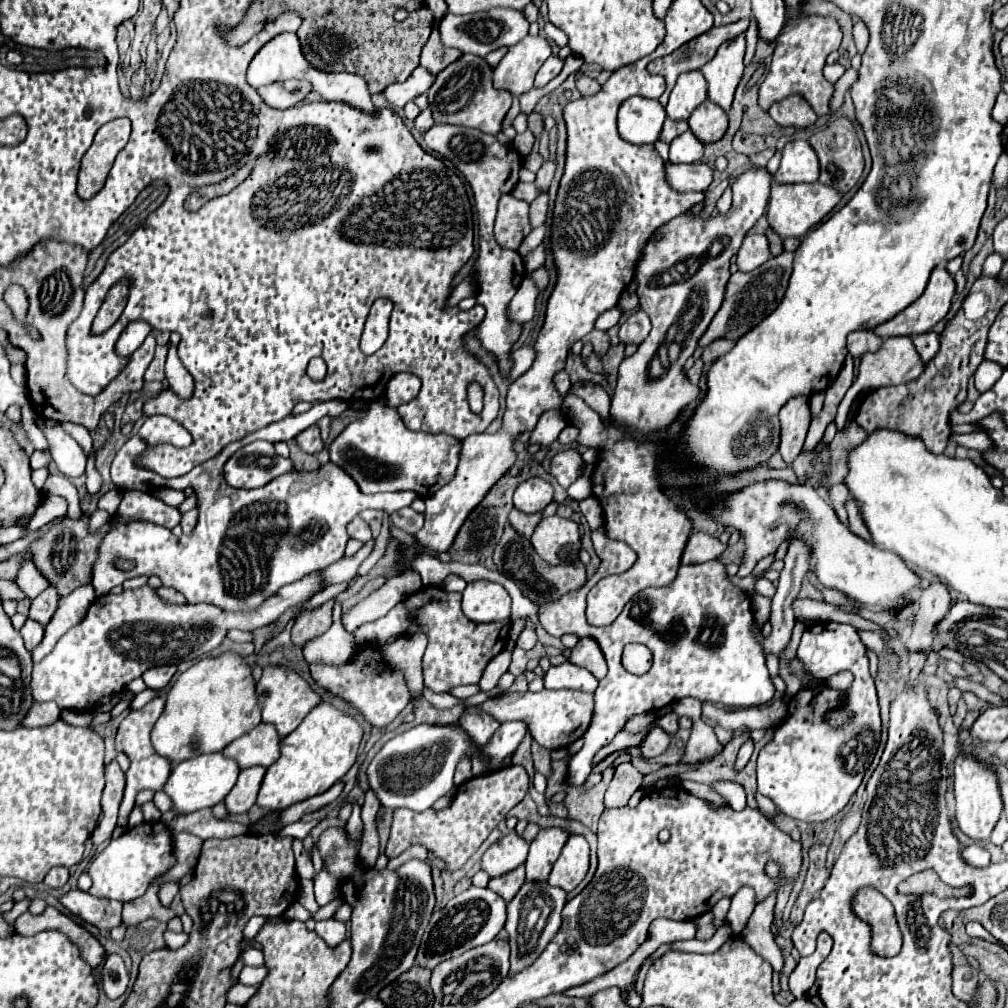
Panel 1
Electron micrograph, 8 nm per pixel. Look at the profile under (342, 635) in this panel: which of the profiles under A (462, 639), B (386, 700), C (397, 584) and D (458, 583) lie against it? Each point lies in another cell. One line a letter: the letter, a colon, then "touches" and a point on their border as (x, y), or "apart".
A: touches (354, 640)
B: touches (337, 666)
C: touches (344, 626)
D: apart

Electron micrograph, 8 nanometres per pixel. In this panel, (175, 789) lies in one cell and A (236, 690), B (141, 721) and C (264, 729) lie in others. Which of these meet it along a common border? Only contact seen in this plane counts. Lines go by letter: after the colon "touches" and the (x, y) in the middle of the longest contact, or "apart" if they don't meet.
A: touches (197, 755)
B: touches (166, 776)
C: touches (232, 759)

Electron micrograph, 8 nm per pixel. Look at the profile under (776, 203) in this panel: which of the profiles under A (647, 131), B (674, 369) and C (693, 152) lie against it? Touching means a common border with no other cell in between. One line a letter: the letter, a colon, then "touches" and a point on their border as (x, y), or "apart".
A: apart
B: touches (768, 196)
C: apart

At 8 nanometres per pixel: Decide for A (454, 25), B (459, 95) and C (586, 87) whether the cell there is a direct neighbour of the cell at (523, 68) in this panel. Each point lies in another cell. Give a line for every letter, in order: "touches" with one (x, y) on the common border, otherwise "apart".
A: touches (518, 40)
B: touches (500, 88)
C: apart

